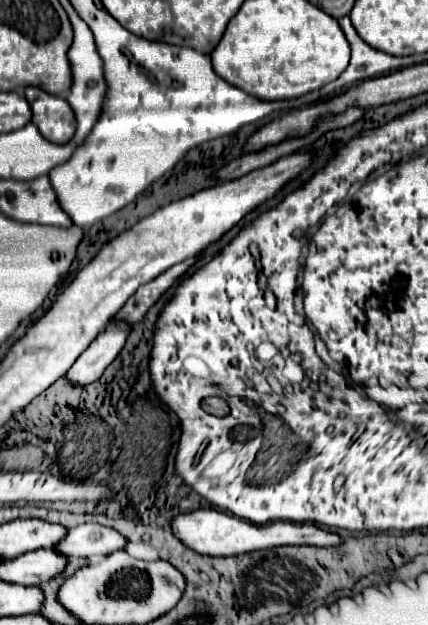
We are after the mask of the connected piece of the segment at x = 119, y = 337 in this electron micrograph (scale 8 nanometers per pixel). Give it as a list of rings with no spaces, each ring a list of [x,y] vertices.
[[[109,323],[107,329],[95,337],[91,349],[85,349],[67,371],[67,381],[71,385],[91,385],[91,381],[97,381],[103,375],[103,369],[107,369],[107,365],[111,365],[111,361],[119,355],[127,335],[129,329],[125,323]]]

